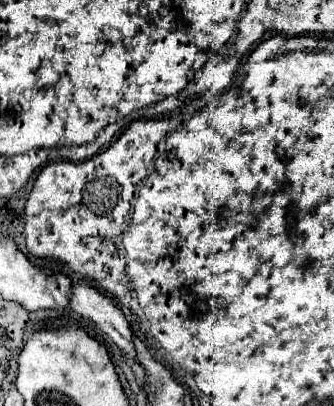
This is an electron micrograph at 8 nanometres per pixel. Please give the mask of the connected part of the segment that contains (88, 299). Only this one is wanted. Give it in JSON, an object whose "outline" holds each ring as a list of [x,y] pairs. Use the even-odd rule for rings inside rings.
{"outline":[[[75,282],[71,288],[71,302],[69,308],[77,314],[95,322],[125,354],[135,360],[135,350],[131,342],[131,328],[123,312],[95,286],[85,282]]]}

